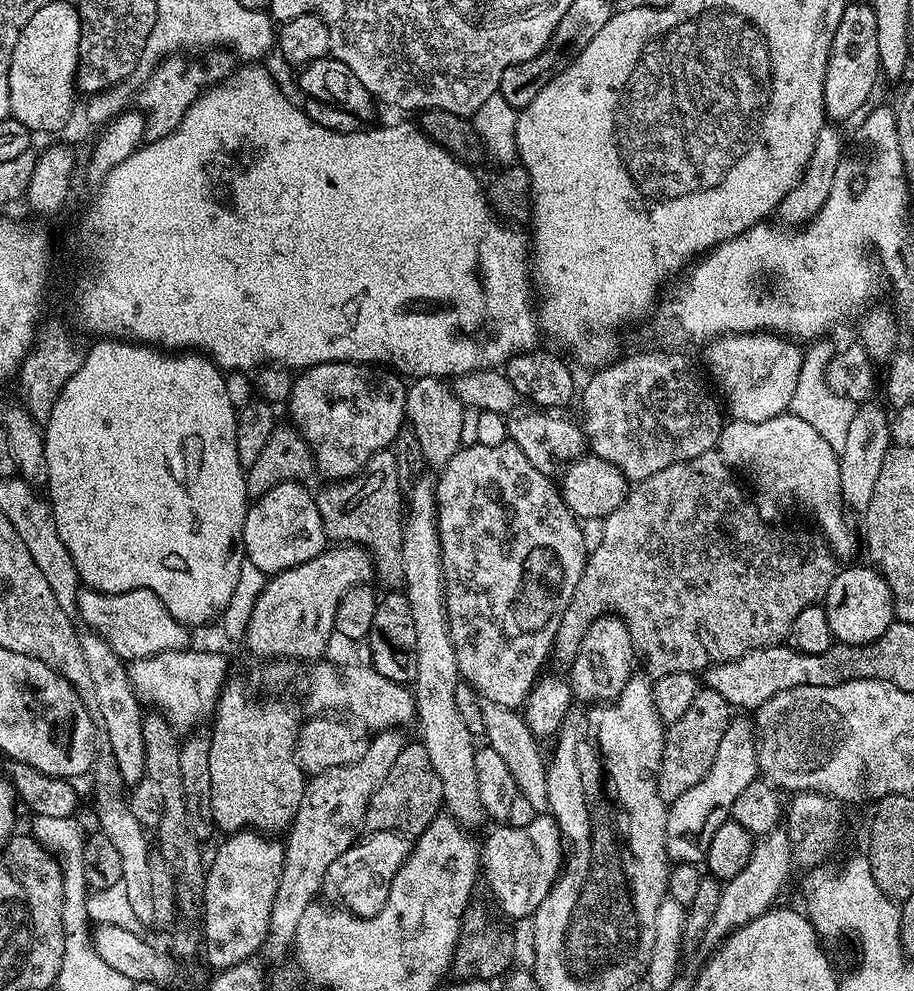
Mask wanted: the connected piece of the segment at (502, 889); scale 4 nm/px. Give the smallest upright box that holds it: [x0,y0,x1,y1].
[482,814,566,921]

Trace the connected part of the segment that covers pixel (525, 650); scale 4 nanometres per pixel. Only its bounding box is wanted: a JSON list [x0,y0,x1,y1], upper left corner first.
[436,442,589,709]

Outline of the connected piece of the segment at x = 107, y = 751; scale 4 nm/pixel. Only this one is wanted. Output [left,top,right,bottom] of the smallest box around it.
[90,746,154,926]

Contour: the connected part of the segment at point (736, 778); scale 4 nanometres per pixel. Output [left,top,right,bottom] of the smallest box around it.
[666,714,758,865]

